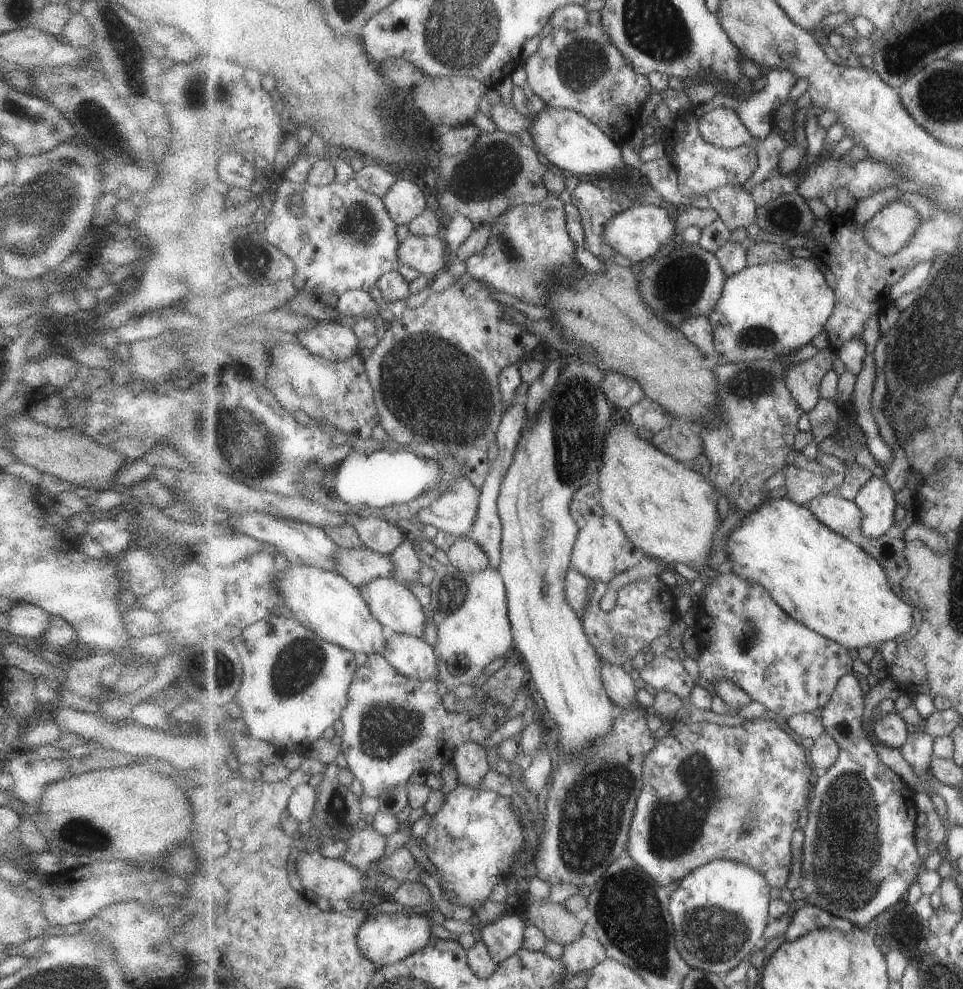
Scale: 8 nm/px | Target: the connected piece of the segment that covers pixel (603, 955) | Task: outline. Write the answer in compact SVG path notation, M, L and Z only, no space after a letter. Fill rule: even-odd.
M592 932L583 933L565 947L561 959L569 968L579 972L593 970L608 957L605 945Z

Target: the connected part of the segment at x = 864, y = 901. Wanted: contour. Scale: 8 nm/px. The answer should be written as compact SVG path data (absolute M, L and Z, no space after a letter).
M849 673L843 676L839 681L838 687L835 689L831 700L818 713L825 725L826 732L839 743L840 755L835 764L828 768L823 774L815 778L814 788L810 796L810 804L807 806L809 810L808 823L804 828L804 881L802 882L802 890L805 892L805 901L827 909L829 912L835 913L837 916L851 920L857 927L866 928L867 924L883 912L883 910L893 906L899 900L907 895L907 890L913 886L918 879L919 873L924 868L924 858L917 854L917 806L915 806L914 788L909 786L903 780L902 774L898 776L889 766L881 762L881 758L877 756L877 750L873 746L873 742L867 738L865 728L863 728L863 711L865 710L865 700L859 678L855 673Z

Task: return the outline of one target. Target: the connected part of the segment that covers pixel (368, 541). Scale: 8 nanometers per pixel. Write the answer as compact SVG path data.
M360 517L352 523L365 547L391 555L405 539L405 532L384 517Z

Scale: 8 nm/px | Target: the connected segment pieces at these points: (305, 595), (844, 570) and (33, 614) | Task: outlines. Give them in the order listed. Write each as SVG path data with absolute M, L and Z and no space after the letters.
M291 565L278 576L276 588L283 597L292 617L311 629L318 637L338 644L353 652L363 652L368 657L375 653L382 653L390 639L390 628L384 627L371 612L362 592L344 576L335 571L310 567L309 565Z
M787 497L769 501L747 515L742 525L731 534L728 553L733 572L751 584L761 585L768 590L789 616L848 649L859 651L869 645L879 646L885 640L915 630L913 606L905 604L893 592L885 569L859 545L857 538L844 537L835 532L822 523L807 506Z
M14 603L6 613L9 616L6 630L21 638L37 638L49 626L50 614L31 603Z

